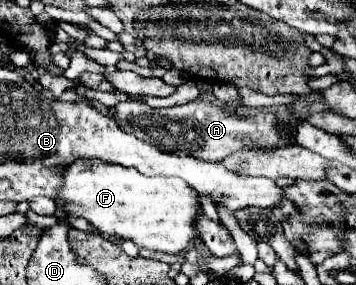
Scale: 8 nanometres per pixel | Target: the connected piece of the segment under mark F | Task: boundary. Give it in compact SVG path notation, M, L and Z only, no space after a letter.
M79 160L73 162L63 170L63 186L55 196L55 206L65 212L69 218L85 218L99 234L109 238L117 238L121 242L133 240L139 248L149 248L153 252L165 254L179 254L187 248L191 240L199 240L197 232L193 230L193 220L201 214L199 200L195 192L179 178L165 178L165 176L143 176L135 168L111 166L107 162L87 162Z

